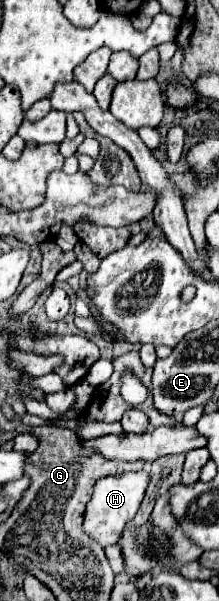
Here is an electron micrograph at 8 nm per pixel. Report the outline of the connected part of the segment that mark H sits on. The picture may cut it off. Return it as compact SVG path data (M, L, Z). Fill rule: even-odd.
M140 471L140 473L122 473L122 475L108 475L96 481L94 485L94 495L86 505L86 513L84 513L84 521L82 521L82 531L98 541L102 547L108 545L116 545L124 527L128 525L128 521L134 519L142 499L144 499L144 491L148 487L148 471Z

